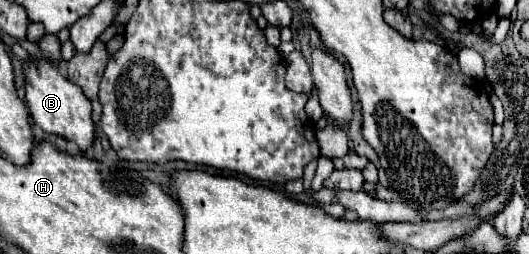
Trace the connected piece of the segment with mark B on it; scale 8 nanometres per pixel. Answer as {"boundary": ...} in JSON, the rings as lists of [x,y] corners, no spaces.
{"boundary":[[[49,60],[27,62],[25,76],[27,76],[27,106],[33,116],[33,122],[47,134],[57,134],[63,136],[65,140],[75,142],[79,152],[87,152],[87,148],[93,146],[95,140],[95,126],[91,118],[89,98],[85,98],[79,86],[63,78]]]}

